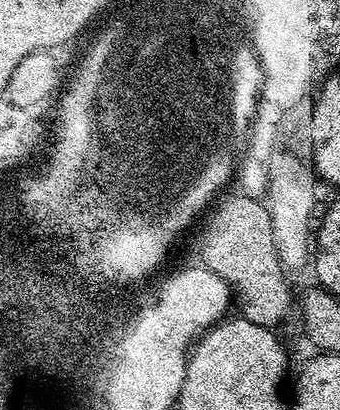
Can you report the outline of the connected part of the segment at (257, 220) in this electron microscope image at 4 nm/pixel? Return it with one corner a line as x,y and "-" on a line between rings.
238,195
226,197
216,200
210,212
202,218
203,230
199,233
202,268
227,281
237,309
239,305
238,312
246,321
275,327
291,309
291,289
277,259
269,210
262,200

